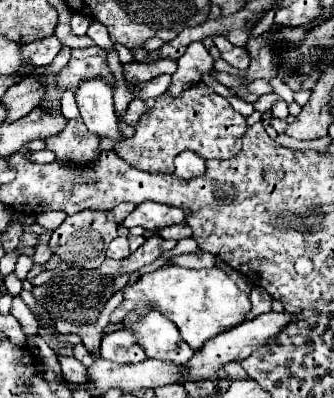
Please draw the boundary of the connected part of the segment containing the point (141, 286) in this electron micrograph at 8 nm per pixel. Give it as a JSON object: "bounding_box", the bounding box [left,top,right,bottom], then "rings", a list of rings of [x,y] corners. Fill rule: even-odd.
{"bounding_box":[110,266,250,350],"rings":[[[180,266],[160,268],[150,274],[142,274],[132,286],[126,288],[122,304],[112,312],[110,320],[120,324],[130,310],[158,310],[168,320],[172,320],[184,342],[192,350],[200,350],[212,336],[226,332],[246,320],[250,312],[248,296],[238,290],[238,286],[218,268],[210,270],[188,270]]]}

